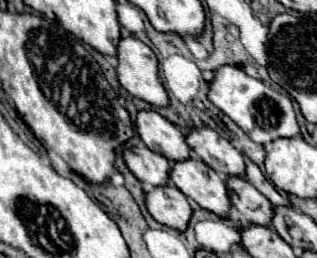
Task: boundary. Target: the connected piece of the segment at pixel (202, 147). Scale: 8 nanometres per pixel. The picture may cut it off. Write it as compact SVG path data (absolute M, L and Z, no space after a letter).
M210 127L192 129L186 139L192 151L216 173L222 173L226 177L246 177L244 155Z

